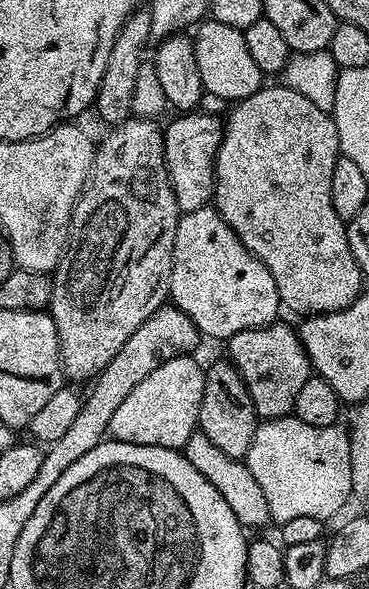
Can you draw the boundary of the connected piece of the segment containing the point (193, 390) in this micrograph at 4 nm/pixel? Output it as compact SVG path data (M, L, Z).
M196 357L172 358L167 364L159 364L151 376L146 376L130 394L123 399L123 404L115 408L115 416L111 416L109 434L118 442L139 444L140 446L158 446L168 450L181 450L192 434L198 433L199 412L205 387L205 370L196 362Z

